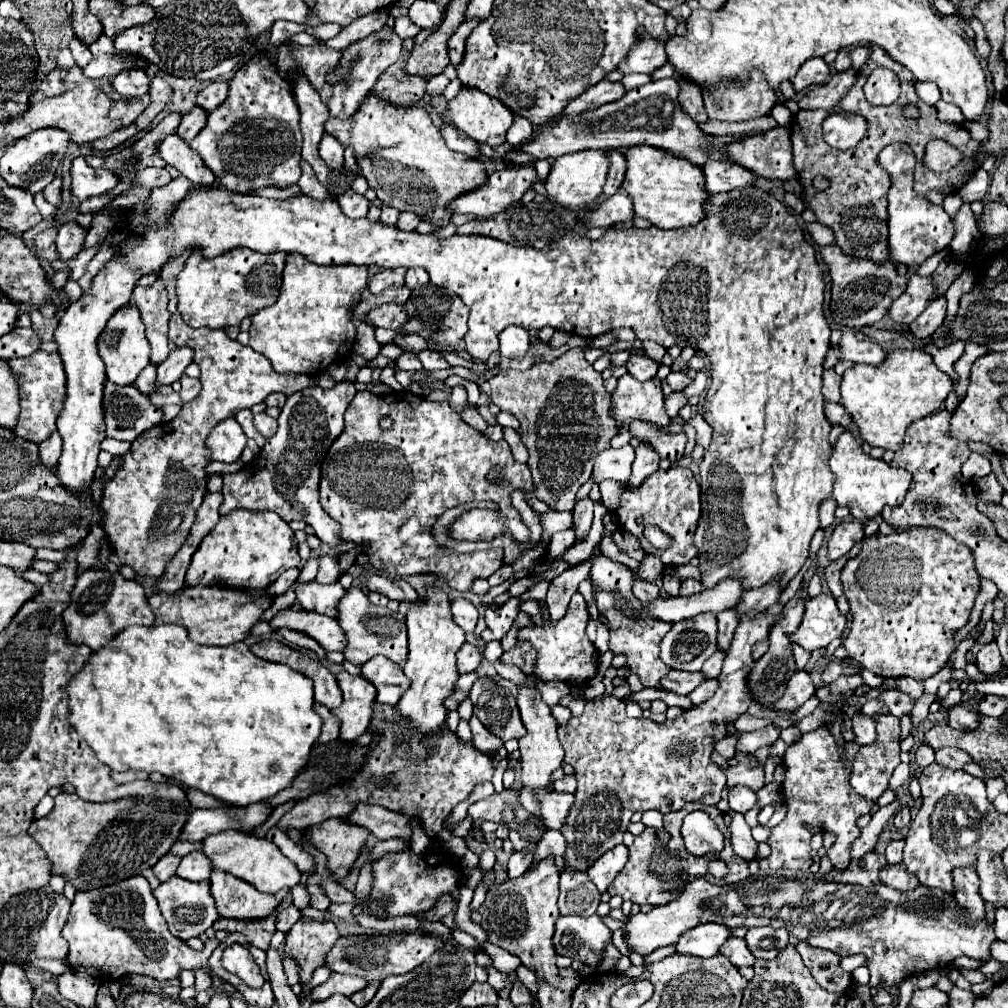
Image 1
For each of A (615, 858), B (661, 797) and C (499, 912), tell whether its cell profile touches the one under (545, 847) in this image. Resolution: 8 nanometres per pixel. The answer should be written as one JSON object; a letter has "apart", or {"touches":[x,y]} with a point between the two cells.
{"A":"apart","B":{"touches":[564,844]},"C":{"touches":[545,858]}}

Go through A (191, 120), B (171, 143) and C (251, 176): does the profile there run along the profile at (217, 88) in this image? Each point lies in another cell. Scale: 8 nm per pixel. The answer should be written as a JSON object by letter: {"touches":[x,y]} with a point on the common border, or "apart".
{"A":{"touches":[202,108]},"B":"apart","C":{"touches":[225,98]}}

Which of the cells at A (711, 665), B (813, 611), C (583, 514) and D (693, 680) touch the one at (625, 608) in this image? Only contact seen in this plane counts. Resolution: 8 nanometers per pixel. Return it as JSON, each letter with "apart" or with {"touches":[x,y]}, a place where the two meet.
{"A":"apart","B":"apart","C":"apart","D":{"touches":[662,677]}}

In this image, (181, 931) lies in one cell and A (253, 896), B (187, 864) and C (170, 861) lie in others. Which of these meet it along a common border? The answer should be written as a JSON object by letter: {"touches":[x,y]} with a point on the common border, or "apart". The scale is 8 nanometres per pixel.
{"A":{"touches":[213,899]},"B":{"touches":[189,879]},"C":{"touches":[169,878]}}

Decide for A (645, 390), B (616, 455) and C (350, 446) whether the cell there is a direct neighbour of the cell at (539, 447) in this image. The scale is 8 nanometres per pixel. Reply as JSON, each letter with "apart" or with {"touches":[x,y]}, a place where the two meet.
{"A":{"touches":[610,412]},"B":{"touches":[595,458]},"C":{"touches":[530,472]}}

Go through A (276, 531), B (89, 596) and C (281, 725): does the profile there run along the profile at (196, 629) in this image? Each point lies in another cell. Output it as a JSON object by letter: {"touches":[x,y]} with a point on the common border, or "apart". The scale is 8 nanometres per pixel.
{"A":{"touches":[215,586]},"B":{"touches":[151,610]},"C":{"touches":[193,640]}}

